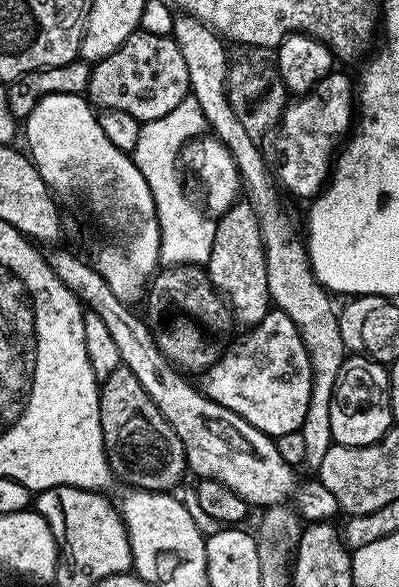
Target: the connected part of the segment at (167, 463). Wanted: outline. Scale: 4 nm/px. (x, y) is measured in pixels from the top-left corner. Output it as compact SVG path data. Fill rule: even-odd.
M124 367L112 371L112 375L108 375L108 379L101 382L98 402L100 403L100 423L104 435L106 458L111 471L114 472L115 478L119 482L127 481L125 484L135 489L165 493L173 490L175 488L173 485L182 476L187 476L186 452L180 443L180 435L176 435L176 431L170 426L168 419L164 419L164 415L160 415L156 403L152 403L148 391L144 391L144 387L140 387L140 379L136 379L136 375L132 375L132 371L128 371Z

